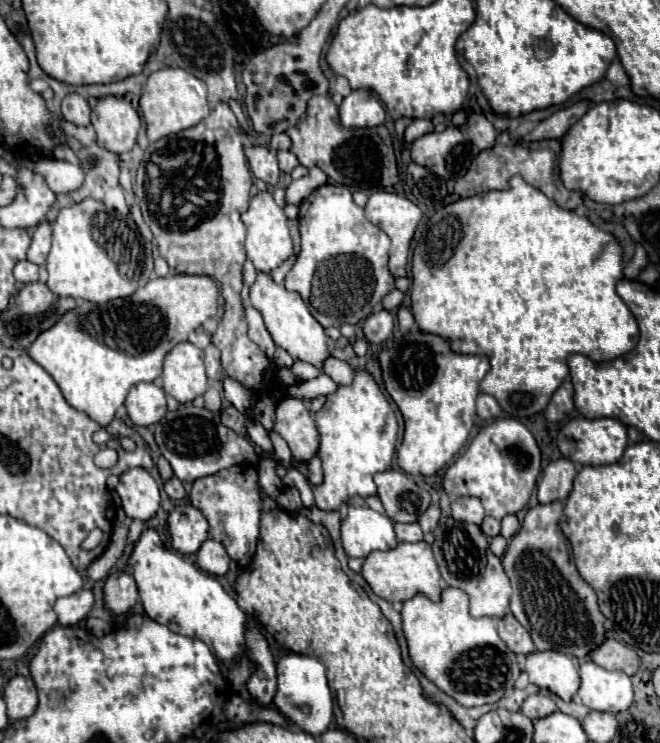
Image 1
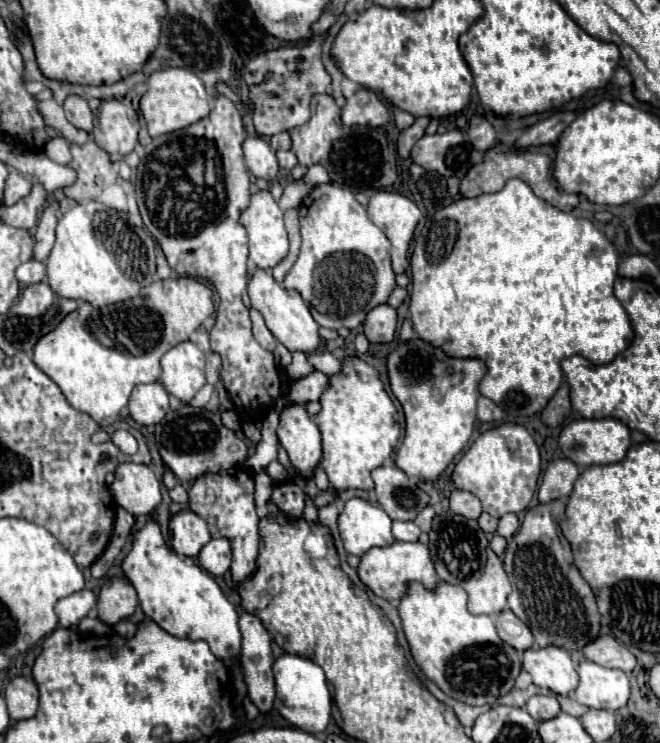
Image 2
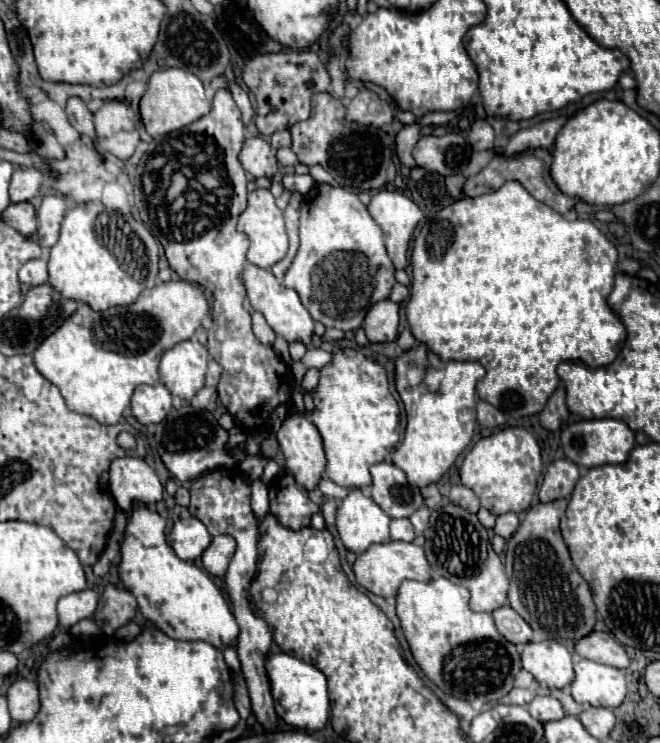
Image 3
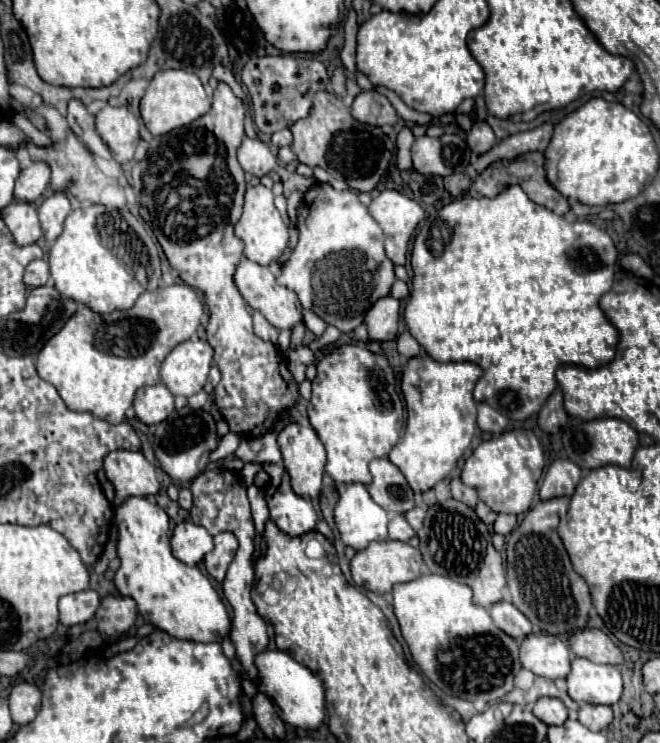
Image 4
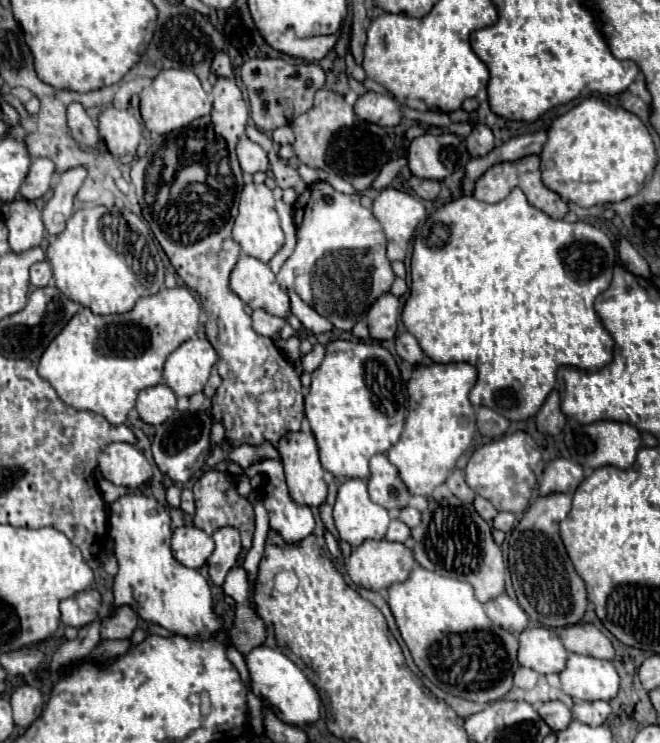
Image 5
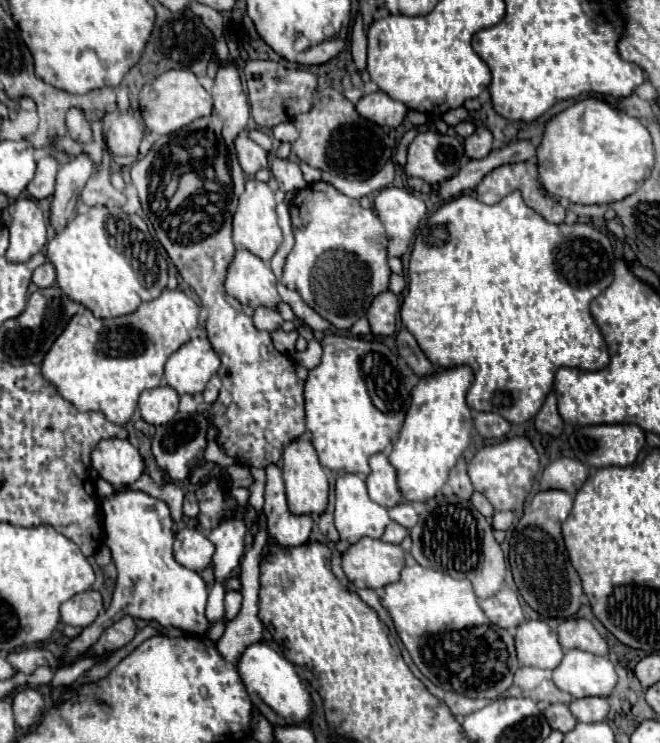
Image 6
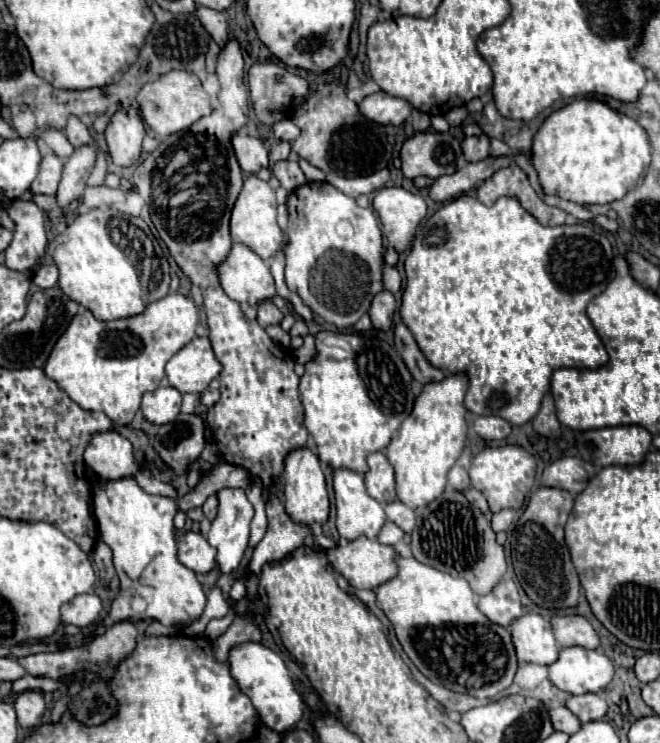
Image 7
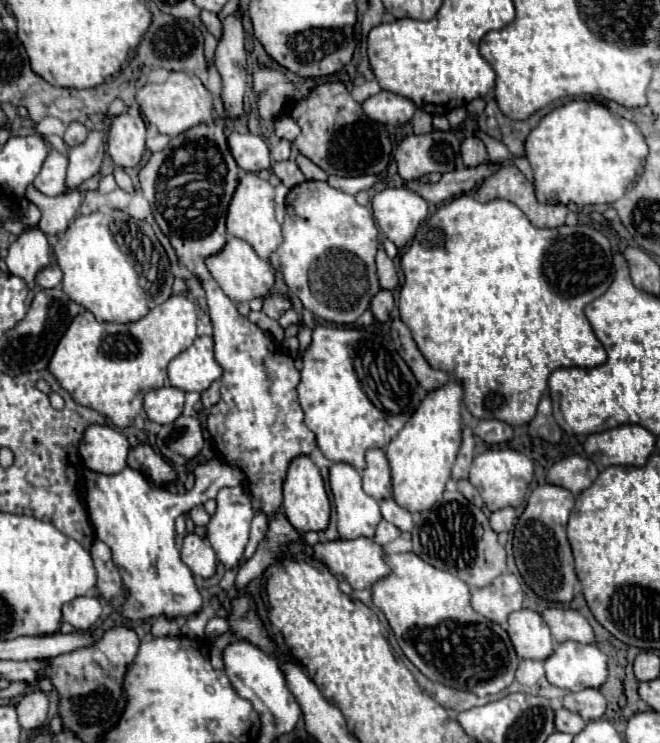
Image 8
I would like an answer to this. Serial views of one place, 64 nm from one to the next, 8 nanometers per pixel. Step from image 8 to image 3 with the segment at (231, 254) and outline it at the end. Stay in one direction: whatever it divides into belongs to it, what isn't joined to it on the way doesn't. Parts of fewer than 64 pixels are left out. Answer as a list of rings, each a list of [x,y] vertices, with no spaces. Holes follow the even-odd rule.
[[[248,264],[242,272],[242,280],[246,286],[246,294],[250,298],[250,304],[254,310],[262,312],[268,326],[276,332],[276,336],[282,336],[288,344],[292,342],[302,342],[304,346],[312,342],[314,336],[314,320],[310,316],[310,312],[304,308],[304,304],[300,302],[300,296],[296,294],[296,290],[288,290],[282,284],[278,284],[278,280],[274,278],[274,274],[270,270],[264,270],[260,266]]]

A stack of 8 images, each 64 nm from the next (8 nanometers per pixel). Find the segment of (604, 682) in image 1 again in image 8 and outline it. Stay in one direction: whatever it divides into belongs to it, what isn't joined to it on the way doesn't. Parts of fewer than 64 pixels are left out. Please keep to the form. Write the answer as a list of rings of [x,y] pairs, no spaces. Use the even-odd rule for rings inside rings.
[[[558,644],[544,666],[548,682],[570,692],[600,688],[608,678],[608,658],[594,644]]]

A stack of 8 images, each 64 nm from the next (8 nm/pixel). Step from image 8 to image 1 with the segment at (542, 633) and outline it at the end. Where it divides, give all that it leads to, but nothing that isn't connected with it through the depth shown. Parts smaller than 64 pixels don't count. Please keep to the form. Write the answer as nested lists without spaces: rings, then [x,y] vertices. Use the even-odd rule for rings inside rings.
[[[532,652],[532,656],[526,656],[524,670],[532,684],[550,690],[564,702],[572,702],[580,688],[576,664],[560,652]]]

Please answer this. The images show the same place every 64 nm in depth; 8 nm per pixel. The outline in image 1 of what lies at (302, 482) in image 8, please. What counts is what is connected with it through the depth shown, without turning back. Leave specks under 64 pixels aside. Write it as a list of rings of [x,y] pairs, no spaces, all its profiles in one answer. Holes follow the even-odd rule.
[[[294,396],[280,400],[274,428],[288,442],[296,462],[308,462],[318,452],[318,428],[304,400]]]

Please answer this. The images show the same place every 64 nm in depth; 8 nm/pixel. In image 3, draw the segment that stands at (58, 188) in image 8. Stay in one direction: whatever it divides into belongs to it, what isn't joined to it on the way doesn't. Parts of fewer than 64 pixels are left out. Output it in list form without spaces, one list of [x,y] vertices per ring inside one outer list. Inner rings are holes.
[[[16,168],[10,180],[10,202],[34,200],[44,182],[44,174],[38,170],[22,170]]]

